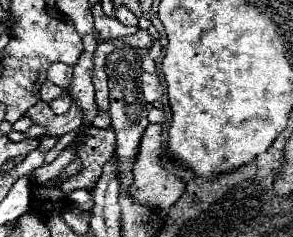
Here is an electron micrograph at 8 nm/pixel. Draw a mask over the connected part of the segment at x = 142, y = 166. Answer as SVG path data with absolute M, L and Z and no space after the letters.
M148 125L142 139L140 139L140 147L138 147L138 157L136 163L132 167L132 195L138 203L144 203L144 207L152 207L152 211L164 211L168 207L172 207L176 203L176 199L182 195L184 191L184 183L180 179L176 179L174 175L170 175L164 167L162 167L162 125Z

